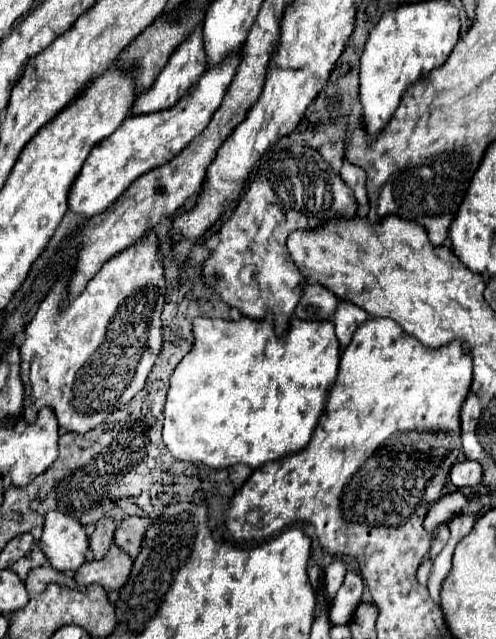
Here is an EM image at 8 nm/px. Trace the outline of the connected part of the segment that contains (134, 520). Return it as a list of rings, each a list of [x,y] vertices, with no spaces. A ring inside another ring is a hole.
[[[128,516],[122,522],[118,522],[114,542],[124,548],[132,558],[138,556],[138,550],[142,548],[142,538],[146,530],[150,528],[150,518],[140,518],[140,516]]]

